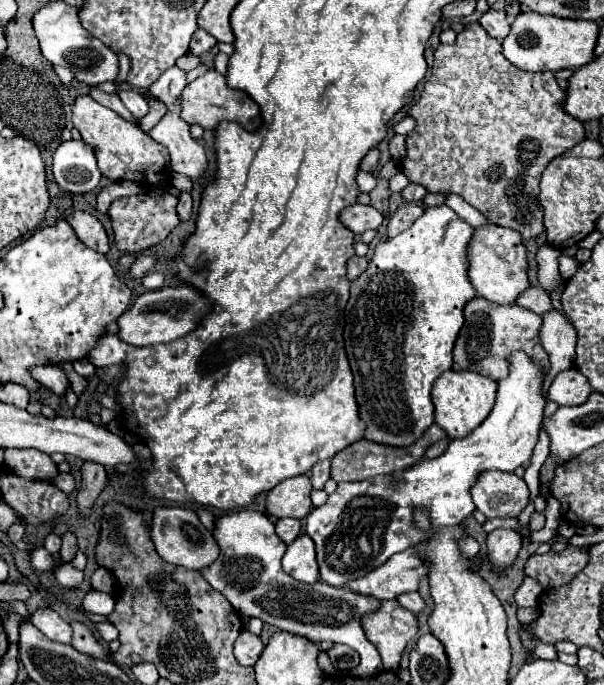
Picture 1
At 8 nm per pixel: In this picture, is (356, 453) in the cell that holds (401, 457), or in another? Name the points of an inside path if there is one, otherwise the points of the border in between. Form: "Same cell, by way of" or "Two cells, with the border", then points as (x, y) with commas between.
Same cell, by way of (365, 449)

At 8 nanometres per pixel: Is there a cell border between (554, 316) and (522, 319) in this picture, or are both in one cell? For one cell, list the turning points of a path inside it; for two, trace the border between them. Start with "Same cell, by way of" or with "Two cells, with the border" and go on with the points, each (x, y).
Two cells, with the border (542, 317), (543, 323), (540, 327), (539, 338), (541, 344), (543, 345), (543, 348), (547, 351), (548, 361), (550, 361), (549, 373), (545, 374)

